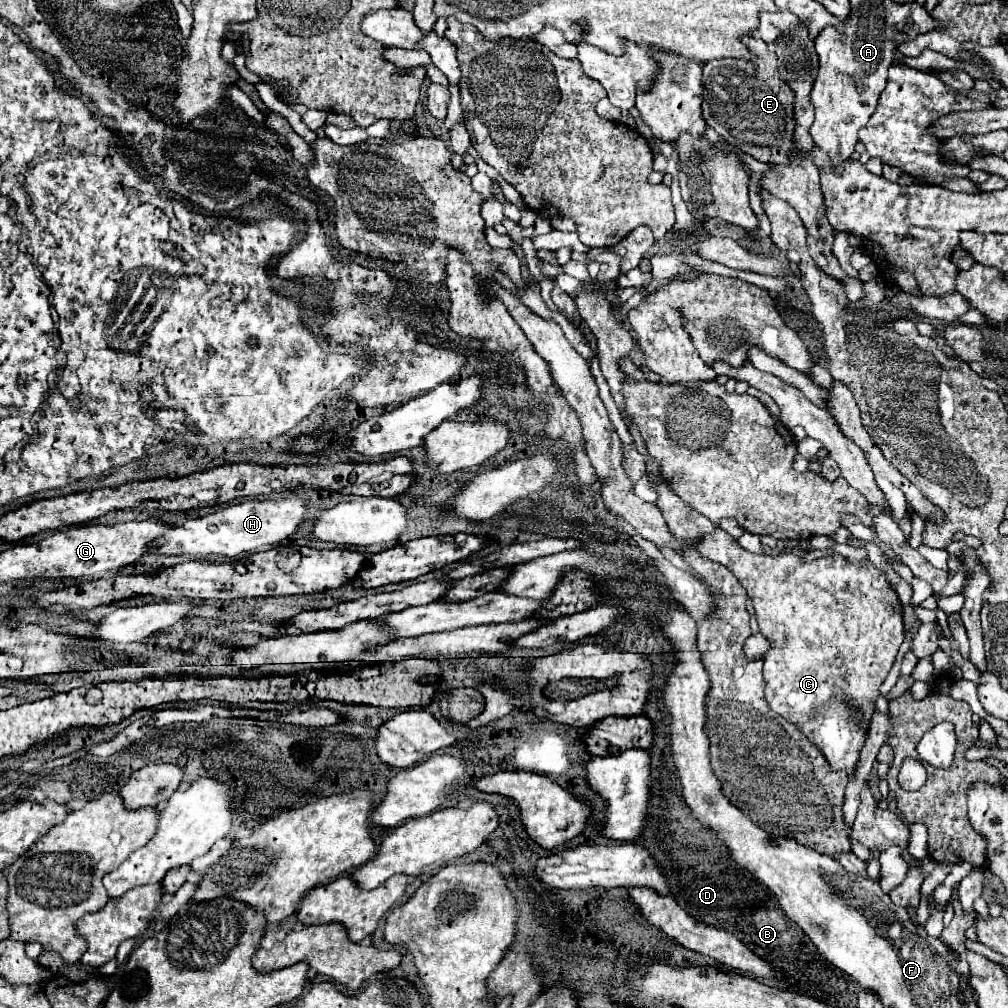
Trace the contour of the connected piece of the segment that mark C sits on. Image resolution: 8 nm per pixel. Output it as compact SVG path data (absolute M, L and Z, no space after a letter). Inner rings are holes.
M722 529L704 537L698 551L710 561L728 567L752 599L760 633L772 643L772 649L764 655L764 699L770 709L794 723L818 745L832 769L846 769L848 777L852 777L862 741L866 739L866 729L874 715L878 687L892 669L904 641L902 605L886 573L872 563L850 563L842 555L826 555L814 561L802 561L800 555L794 553L780 553L776 557L764 553L754 555L742 549L740 543Z

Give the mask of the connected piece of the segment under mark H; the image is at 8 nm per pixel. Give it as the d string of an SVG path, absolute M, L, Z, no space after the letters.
M290 497L280 501L244 501L238 505L222 507L206 517L190 519L182 523L180 527L168 529L162 537L156 537L150 543L152 555L190 555L196 557L196 561L208 559L208 557L226 557L230 561L240 559L244 553L258 551L262 545L280 545L284 543L296 527L302 523L306 513L306 505L302 497Z

